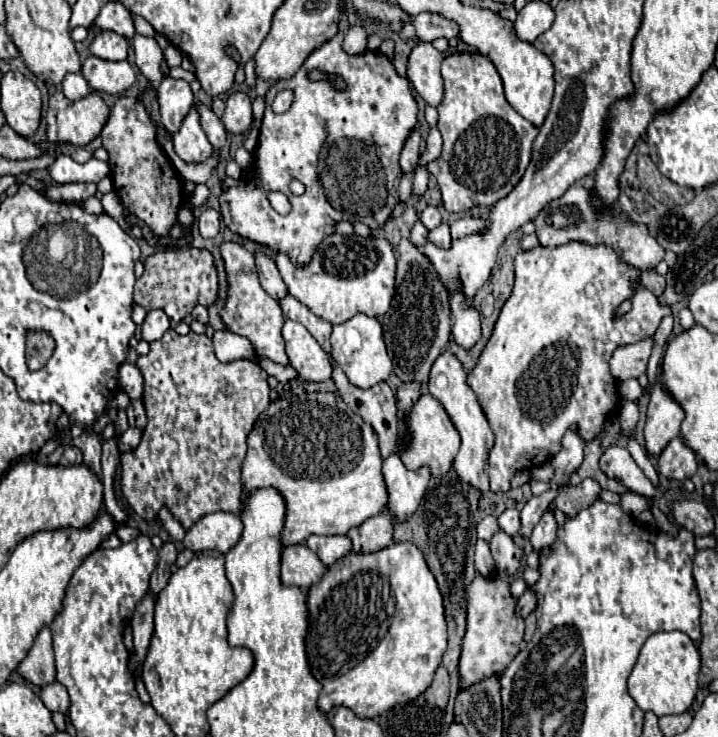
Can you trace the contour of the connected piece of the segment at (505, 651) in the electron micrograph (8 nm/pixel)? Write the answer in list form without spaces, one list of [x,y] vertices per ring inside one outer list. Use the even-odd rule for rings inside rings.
[[[477,575],[467,587],[467,629],[459,657],[461,689],[469,689],[469,685],[475,685],[485,677],[501,675],[519,653],[523,629],[525,619],[517,613],[517,599],[509,591],[509,581]]]

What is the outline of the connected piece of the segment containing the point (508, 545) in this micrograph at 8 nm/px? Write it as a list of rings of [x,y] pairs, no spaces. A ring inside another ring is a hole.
[[[499,531],[489,541],[489,547],[499,571],[507,575],[515,575],[519,571],[521,561],[523,561],[523,549],[521,545],[515,543],[513,537],[509,537],[505,531]]]

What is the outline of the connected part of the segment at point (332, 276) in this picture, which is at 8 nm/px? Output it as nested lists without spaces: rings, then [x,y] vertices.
[[[331,233],[329,237],[325,237],[321,241],[321,245],[317,247],[317,255],[313,255],[307,265],[295,265],[285,253],[277,253],[275,263],[281,271],[287,291],[295,299],[305,303],[315,315],[327,319],[333,325],[345,323],[357,313],[363,313],[369,317],[379,317],[379,315],[385,315],[391,307],[391,297],[395,291],[395,251],[393,251],[393,245],[377,233],[371,233],[369,237],[361,237],[355,233],[347,235],[347,245],[345,245],[343,235]]]

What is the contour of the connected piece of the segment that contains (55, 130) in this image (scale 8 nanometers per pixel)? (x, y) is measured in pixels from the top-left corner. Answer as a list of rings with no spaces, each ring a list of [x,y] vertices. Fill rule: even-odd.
[[[59,89],[49,99],[47,139],[51,143],[67,143],[67,145],[75,145],[75,147],[85,147],[89,141],[93,141],[101,133],[107,117],[109,117],[109,107],[105,105],[105,101],[97,93],[89,93],[83,99],[69,101],[63,95],[63,91]]]

